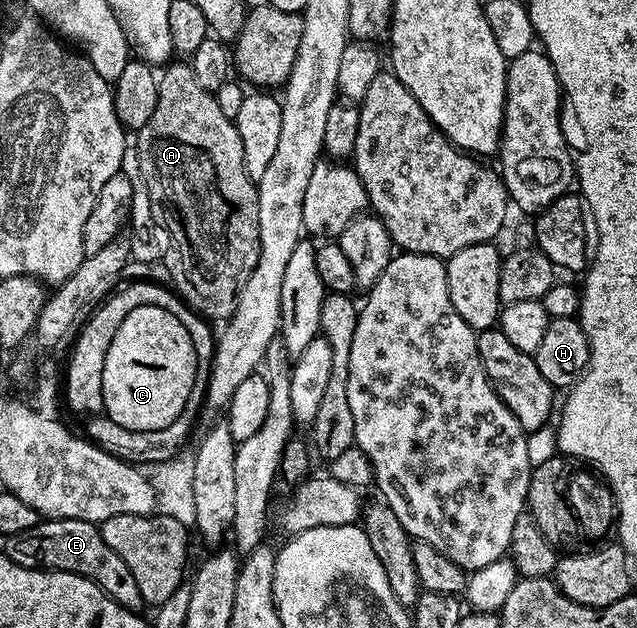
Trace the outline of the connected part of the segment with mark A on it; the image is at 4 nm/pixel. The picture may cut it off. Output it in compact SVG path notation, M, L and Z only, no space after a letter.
M169 62L163 68L164 75L162 71L158 79L158 105L154 105L154 114L140 127L134 142L152 207L156 213L164 211L163 226L176 234L180 246L184 275L177 277L175 290L205 320L224 321L235 311L242 285L254 273L254 265L258 265L258 193L256 183L244 168L242 137L238 137L235 122L222 113L215 94L198 85L191 66L176 62Z

